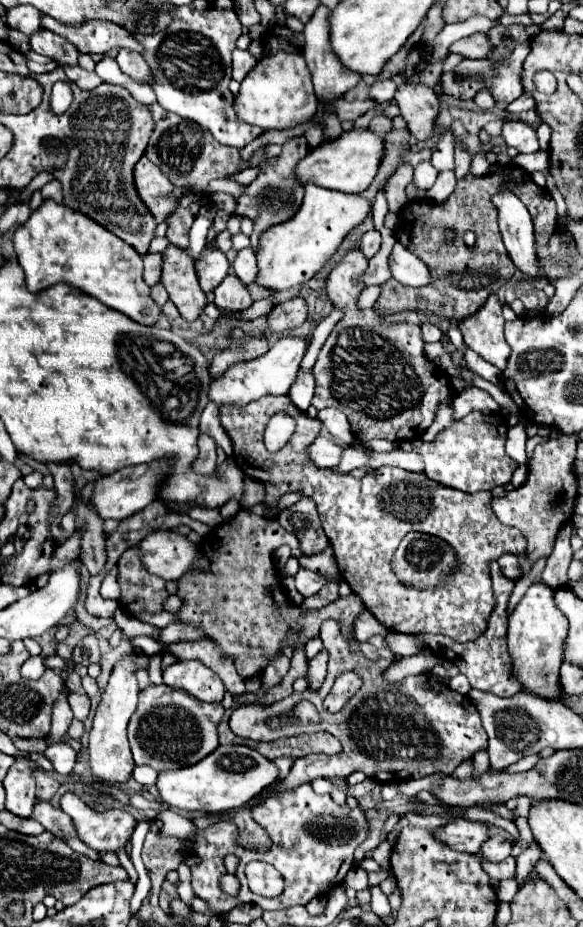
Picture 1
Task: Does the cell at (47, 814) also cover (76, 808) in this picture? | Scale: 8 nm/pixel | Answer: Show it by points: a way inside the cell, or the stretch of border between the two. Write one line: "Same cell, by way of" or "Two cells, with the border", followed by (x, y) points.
Two cells, with the border (62, 809), (72, 819), (78, 837), (88, 847), (99, 852)

